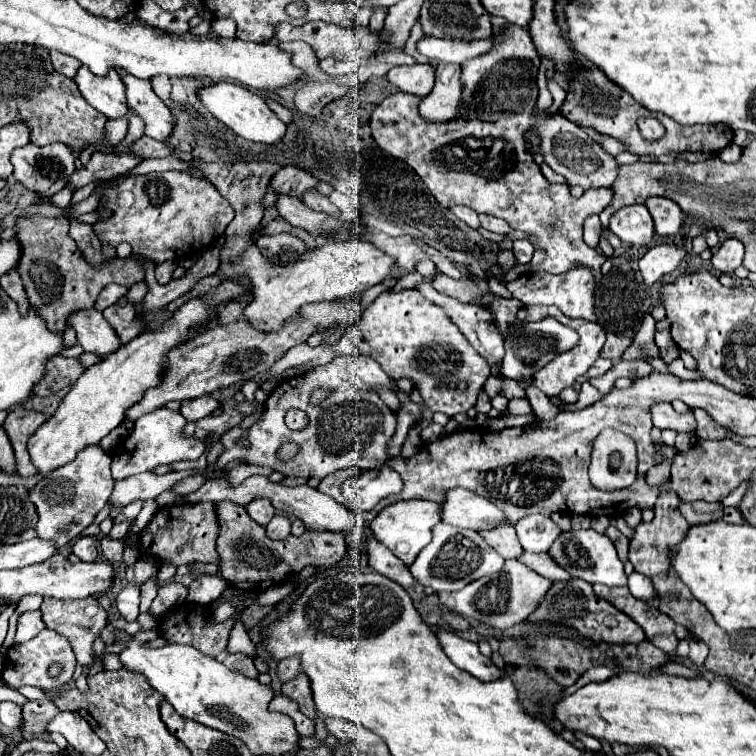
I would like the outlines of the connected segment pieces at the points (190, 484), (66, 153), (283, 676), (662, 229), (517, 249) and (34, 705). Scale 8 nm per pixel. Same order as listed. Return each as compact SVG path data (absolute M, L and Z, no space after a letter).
M185 478L185 480L177 482L177 486L173 486L173 490L175 490L179 496L185 496L185 494L201 488L201 482L205 482L205 478Z
M61 142L49 146L21 146L13 150L13 178L33 192L53 196L59 192L75 170L73 154Z
M297 658L281 660L281 662L277 664L277 678L279 678L281 682L289 682L289 680L293 680L293 678L299 674L299 670L301 670L301 664L299 664Z
M649 198L645 202L645 206L649 208L653 220L655 220L655 232L661 238L669 238L679 234L681 226L683 226L683 210L679 208L677 202L669 200L669 198Z
M515 240L513 242L513 254L515 254L519 264L527 264L531 260L531 256L533 256L533 250L535 248L531 246L529 240Z
M37 700L27 702L23 708L23 720L17 728L25 736L39 736L47 732L49 718L55 718L61 710L51 700Z

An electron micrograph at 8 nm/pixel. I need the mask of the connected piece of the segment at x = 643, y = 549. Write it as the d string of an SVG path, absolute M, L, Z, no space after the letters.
M669 482L661 484L661 496L655 504L655 518L651 522L641 522L635 528L635 534L631 538L629 544L629 560L635 566L635 572L643 572L649 578L655 578L657 574L667 574L669 572L669 548L677 545L685 534L689 532L689 522L685 522L685 518L679 514L677 506L679 506L679 498L677 494L671 490Z

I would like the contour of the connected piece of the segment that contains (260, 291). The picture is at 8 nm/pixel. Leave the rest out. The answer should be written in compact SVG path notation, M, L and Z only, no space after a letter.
M353 238L349 242L325 242L319 250L311 252L307 250L301 260L287 264L287 266L273 266L271 262L265 262L261 250L253 244L241 264L221 264L219 274L231 276L231 274L249 274L255 286L255 302L251 302L245 308L245 320L265 332L277 332L285 324L285 320L301 320L301 310L305 304L313 302L333 302L347 296L353 296L357 292L367 292L371 286L379 284L387 276L391 276L391 270L395 266L395 260L381 250L377 250L373 244L363 242L359 238Z

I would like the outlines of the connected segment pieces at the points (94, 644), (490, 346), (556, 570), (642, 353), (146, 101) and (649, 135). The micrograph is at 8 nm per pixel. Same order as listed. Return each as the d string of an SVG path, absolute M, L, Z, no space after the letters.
M87 596L83 600L45 598L43 604L41 604L41 614L43 614L43 622L45 622L47 628L63 634L71 642L79 666L87 666L91 670L93 664L95 664L95 658L99 656L99 660L103 664L103 670L119 670L119 668L123 668L123 664L119 662L117 656L105 652L105 644L101 640L101 630L103 630L101 626L107 624L107 612L97 602L97 598L93 598L93 596Z
M421 284L417 290L429 298L433 304L441 306L445 314L451 318L451 322L465 334L465 338L471 342L471 346L487 358L489 366L495 366L505 350L503 350L503 338L497 332L497 328L489 322L491 316L487 310L481 310L477 304L461 304L457 298L449 298L437 290L433 290L431 284Z
M523 552L521 558L517 558L519 562L525 562L531 570L535 570L537 574L549 578L549 580L569 580L571 576L559 568L547 554L529 554L529 552Z
M648 313L643 317L641 328L635 334L633 342L629 344L629 348L623 352L621 360L649 360L649 358L661 358L659 346L653 340L655 336L655 320Z
M125 72L121 80L127 88L127 104L145 120L145 134L165 142L173 130L173 116L163 100L153 92L151 80L133 78Z
M641 118L639 120L639 130L641 136L648 141L659 140L665 134L663 124L655 118Z

